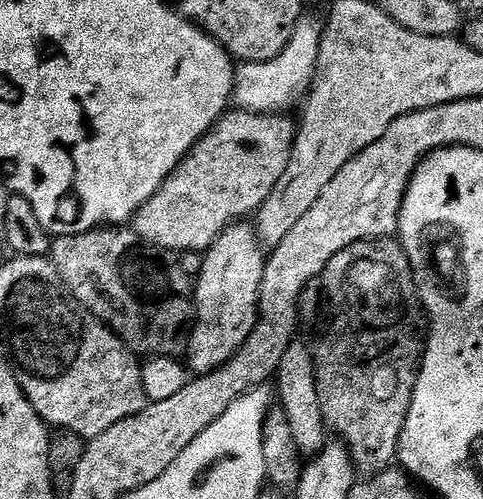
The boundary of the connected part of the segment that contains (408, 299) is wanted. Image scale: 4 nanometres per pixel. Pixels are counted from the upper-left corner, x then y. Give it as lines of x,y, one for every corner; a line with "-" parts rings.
384,238
381,240
362,240
337,254
324,270
321,277
322,287
325,289
325,300
331,303
331,308
335,311
335,321
331,324
331,329
327,332
327,337
323,340
323,345
315,352
315,373
317,374
317,394
321,398
321,414
323,423
327,425
332,433
335,432
340,441
346,443
351,461
355,463
356,469
364,477
376,476
379,472
384,472
386,468
392,467
396,463
399,450
399,439
405,426
405,418
409,414
409,406
413,402
415,393
415,383
419,377
419,365
423,358
425,347
424,337
419,337
419,316
421,320
421,305
418,295
407,293
409,288
409,273
411,264
407,261
407,256
403,253
403,245
395,238

